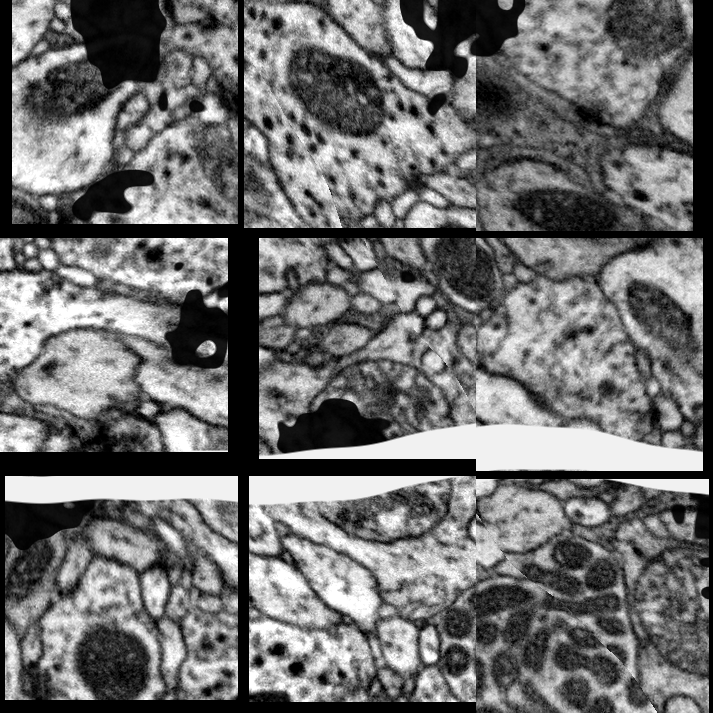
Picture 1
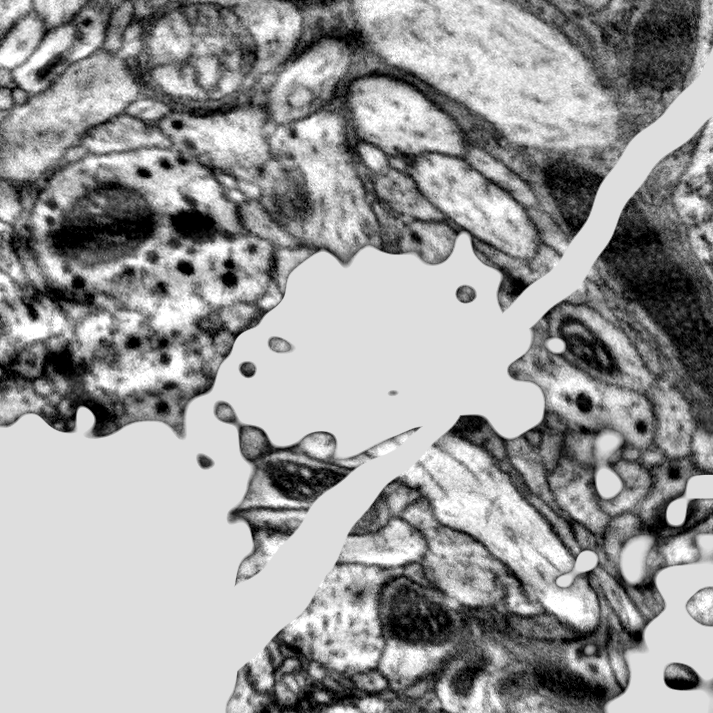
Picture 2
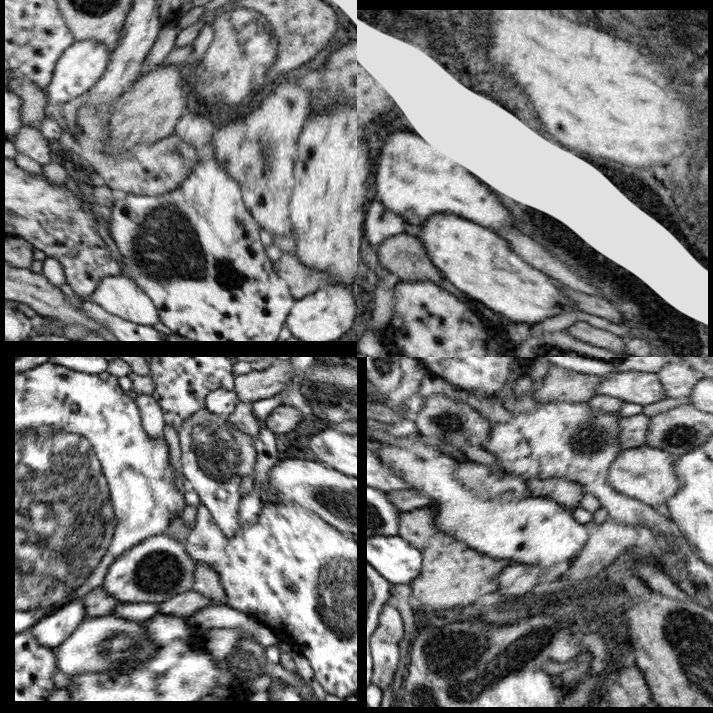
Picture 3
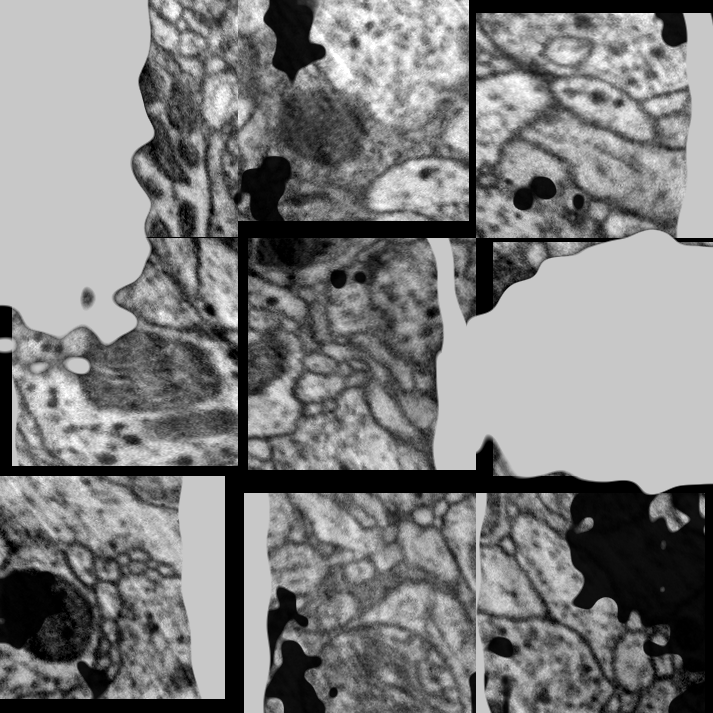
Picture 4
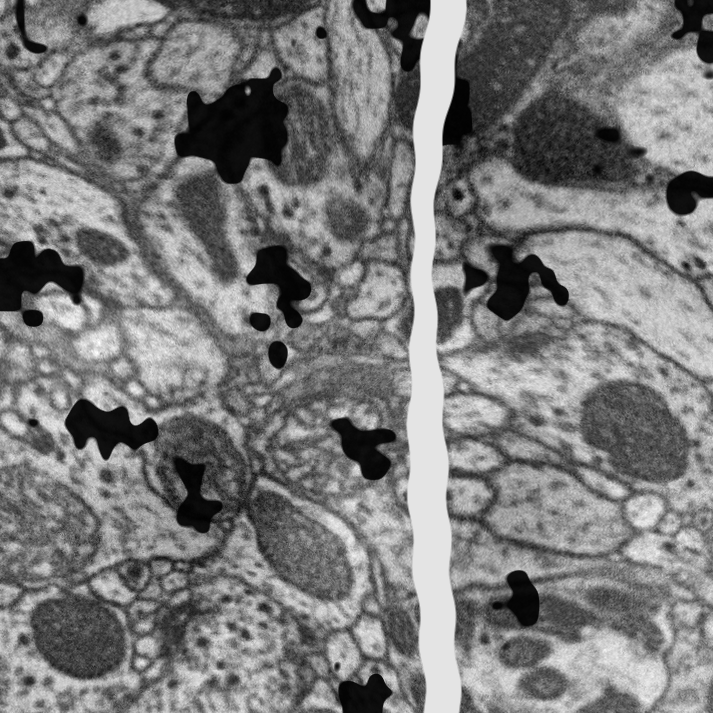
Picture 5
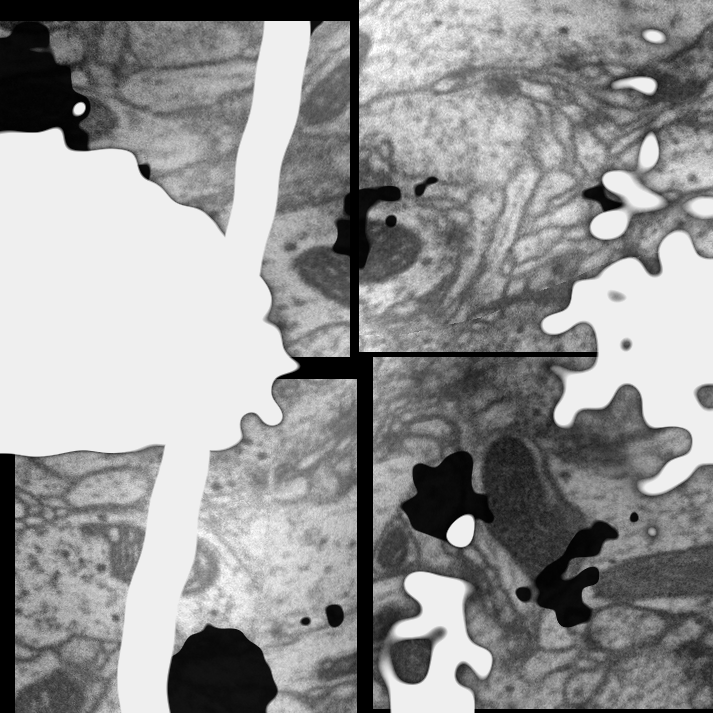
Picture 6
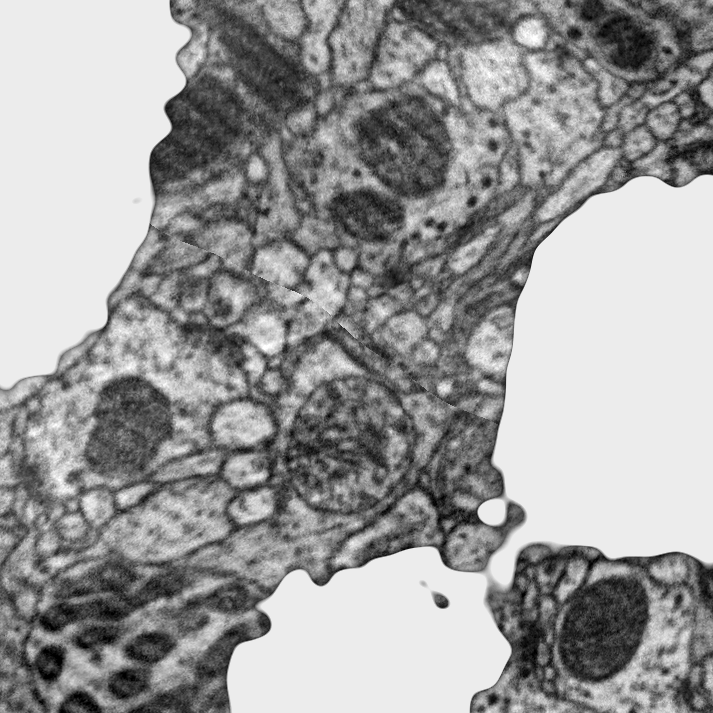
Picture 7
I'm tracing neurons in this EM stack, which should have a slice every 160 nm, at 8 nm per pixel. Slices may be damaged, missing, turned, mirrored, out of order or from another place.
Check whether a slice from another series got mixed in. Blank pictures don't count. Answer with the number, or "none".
6

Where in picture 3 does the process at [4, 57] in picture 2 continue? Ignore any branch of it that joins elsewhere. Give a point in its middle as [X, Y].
[85, 64]

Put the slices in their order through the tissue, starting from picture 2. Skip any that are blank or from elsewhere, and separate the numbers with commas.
2, 3, 5, 7, 4, 1

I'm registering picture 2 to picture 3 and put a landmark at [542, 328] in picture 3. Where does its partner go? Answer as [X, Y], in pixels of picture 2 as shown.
[570, 308]

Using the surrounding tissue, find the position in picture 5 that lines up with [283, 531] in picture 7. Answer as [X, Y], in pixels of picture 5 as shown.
[401, 521]

